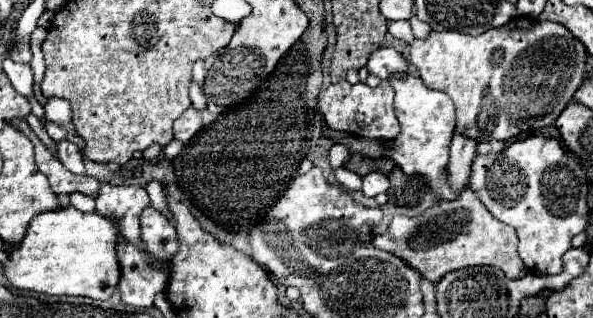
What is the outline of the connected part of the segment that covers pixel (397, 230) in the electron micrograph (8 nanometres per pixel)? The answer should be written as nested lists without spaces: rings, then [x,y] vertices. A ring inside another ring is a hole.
[[[472,189],[462,191],[462,195],[454,201],[436,203],[434,207],[430,207],[420,217],[410,219],[410,217],[404,217],[404,215],[396,215],[392,219],[390,227],[388,227],[388,233],[374,235],[372,245],[376,249],[392,251],[400,259],[408,261],[412,267],[416,267],[432,283],[440,281],[448,271],[462,269],[462,267],[472,267],[472,265],[494,265],[498,269],[502,269],[510,279],[518,279],[518,277],[524,277],[528,273],[526,265],[522,263],[522,259],[516,253],[516,247],[518,247],[516,233],[512,231],[512,227],[500,223],[484,205],[480,205],[480,199],[476,199],[476,191],[472,191]]]

